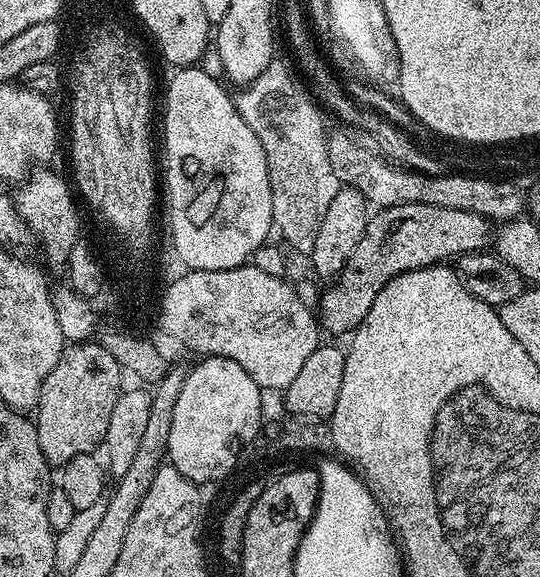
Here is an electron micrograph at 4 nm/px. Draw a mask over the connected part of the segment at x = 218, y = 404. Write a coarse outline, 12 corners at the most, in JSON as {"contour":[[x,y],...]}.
{"contour":[[200,360],[174,404],[167,461],[228,470],[261,428],[259,384]]}

